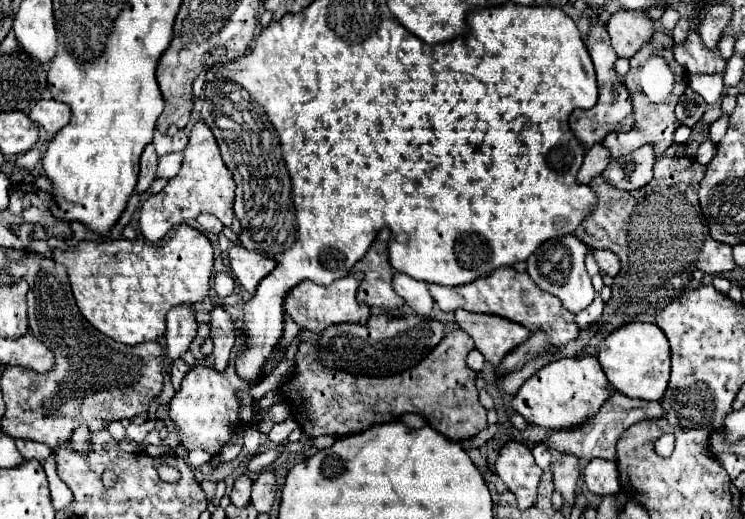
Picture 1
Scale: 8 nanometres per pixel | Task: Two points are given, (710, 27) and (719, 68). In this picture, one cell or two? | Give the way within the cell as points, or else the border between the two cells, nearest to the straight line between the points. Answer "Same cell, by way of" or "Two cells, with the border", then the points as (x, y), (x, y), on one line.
Two cells, with the border (702, 9), (704, 15), (702, 15), (703, 21), (699, 30), (700, 39), (703, 39), (707, 48), (711, 49), (717, 45)

